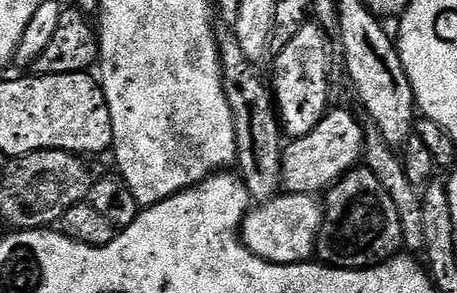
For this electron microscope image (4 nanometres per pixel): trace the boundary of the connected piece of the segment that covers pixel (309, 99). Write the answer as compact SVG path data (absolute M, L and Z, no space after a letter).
M307 23L300 27L300 31L296 31L296 35L292 35L292 39L286 46L277 50L275 57L278 58L274 61L272 96L278 110L278 120L283 134L287 138L308 135L328 112L332 90L329 87L326 41L327 36L321 26Z

